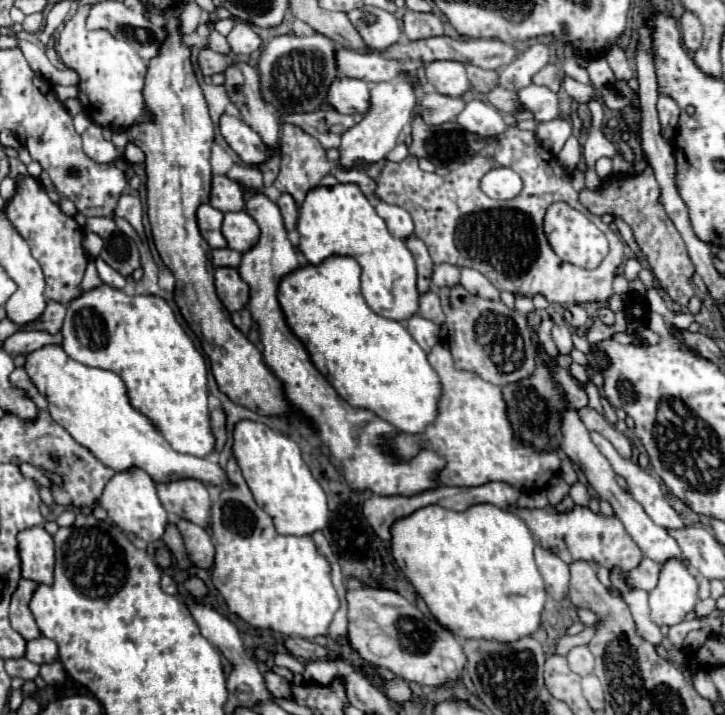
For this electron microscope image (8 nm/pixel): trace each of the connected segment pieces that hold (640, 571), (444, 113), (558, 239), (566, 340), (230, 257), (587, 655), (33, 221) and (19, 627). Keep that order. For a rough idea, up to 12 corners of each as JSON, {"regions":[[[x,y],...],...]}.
{"regions":[[[642,559],[642,565],[626,579],[632,589],[652,591],[658,585],[656,561]],[[426,93],[416,107],[428,125],[456,121],[462,99]],[[566,203],[550,205],[552,249],[594,269],[608,253],[604,233]],[[570,327],[552,329],[554,343],[562,355],[572,349]],[[216,249],[214,267],[238,267],[242,253],[234,249]],[[586,645],[568,653],[568,665],[578,675],[594,671],[594,657]],[[34,177],[4,213],[46,275],[46,297],[80,297],[82,229]],[[22,579],[10,605],[10,623],[26,641],[40,639],[28,607],[38,583]]]}

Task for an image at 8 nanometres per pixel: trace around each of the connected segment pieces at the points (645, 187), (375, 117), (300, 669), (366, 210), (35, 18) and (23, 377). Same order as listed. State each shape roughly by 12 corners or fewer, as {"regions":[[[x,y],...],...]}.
{"regions":[[[650,165],[614,173],[580,203],[628,223],[660,287],[682,307],[694,265]],[[406,77],[376,83],[342,135],[340,165],[386,159],[418,101]],[[277,653],[275,665],[303,674],[304,663],[289,653]],[[358,185],[312,189],[300,251],[362,267],[362,295],[392,321],[418,315],[414,257]],[[42,13],[28,15],[22,21],[26,33],[38,33],[44,25]],[[24,367],[12,371],[12,383],[26,389],[40,409],[48,401],[38,393]]]}

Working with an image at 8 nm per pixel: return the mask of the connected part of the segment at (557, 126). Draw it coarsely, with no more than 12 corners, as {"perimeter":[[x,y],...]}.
{"perimeter":[[564,117],[538,125],[538,141],[554,155],[572,135]]}

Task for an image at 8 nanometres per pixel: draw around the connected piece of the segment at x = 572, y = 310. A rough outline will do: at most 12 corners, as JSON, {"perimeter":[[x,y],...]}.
{"perimeter":[[573,305],[564,313],[575,328],[584,326],[585,310]]}

